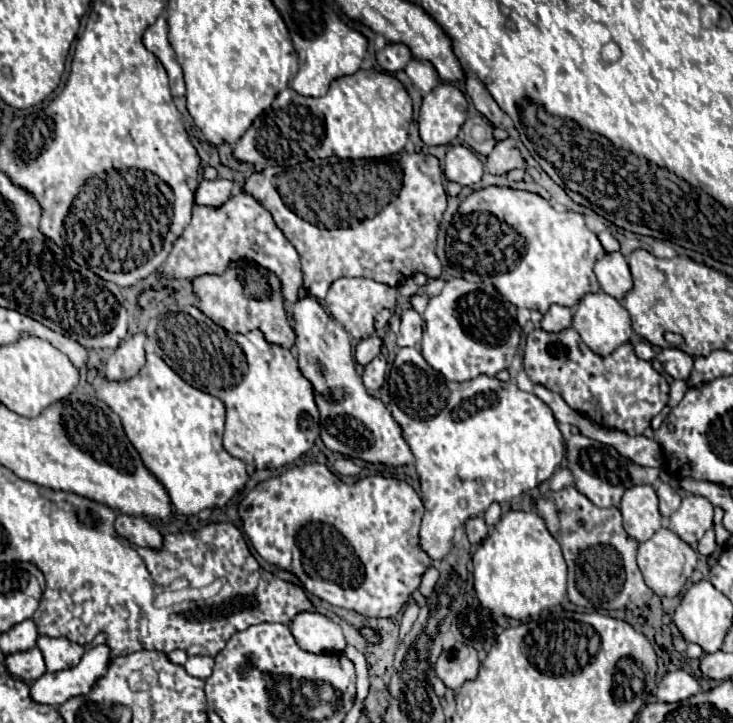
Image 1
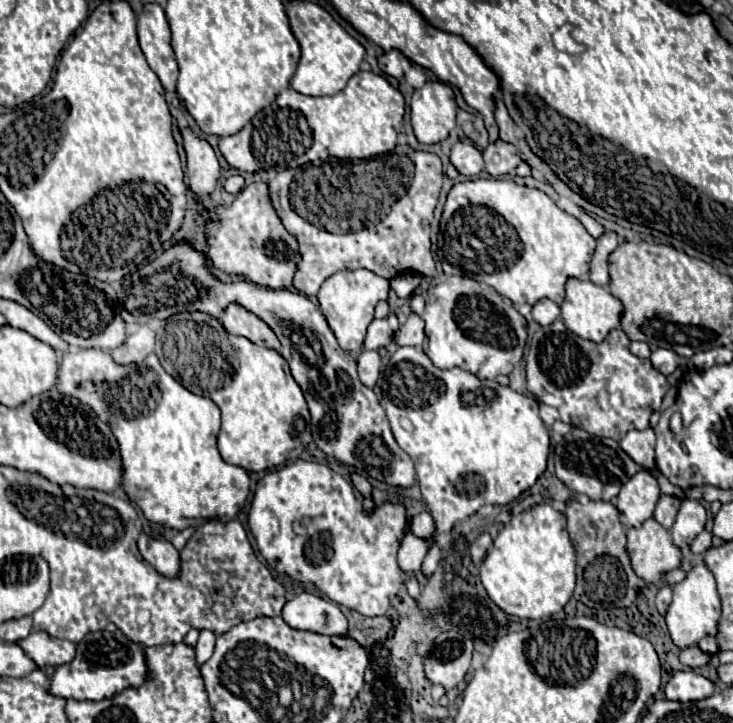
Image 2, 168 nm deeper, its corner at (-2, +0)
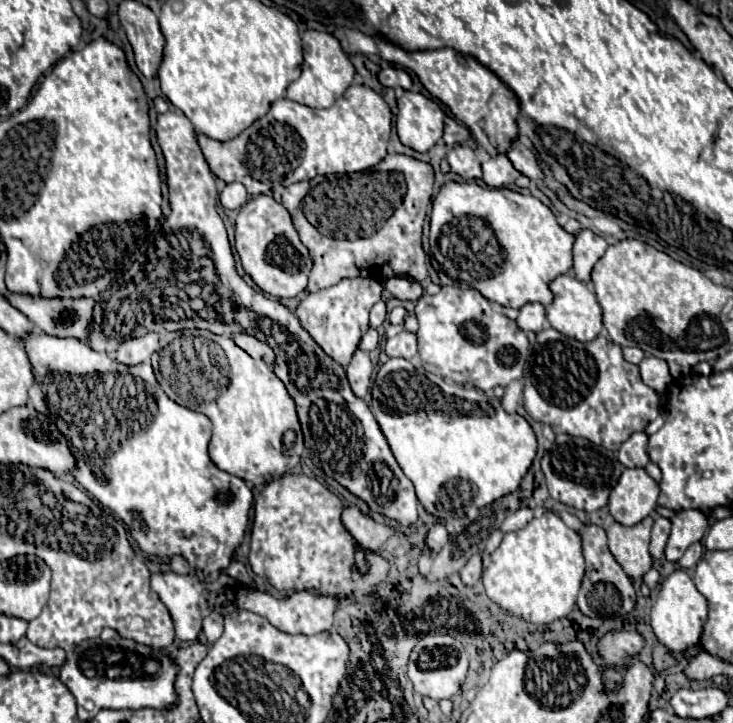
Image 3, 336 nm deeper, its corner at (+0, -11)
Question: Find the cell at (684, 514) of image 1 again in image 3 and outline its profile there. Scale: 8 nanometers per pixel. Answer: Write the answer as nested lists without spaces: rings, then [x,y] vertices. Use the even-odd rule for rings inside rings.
[[[687,509],[687,511],[679,511],[671,519],[671,523],[673,527],[665,547],[665,557],[667,561],[679,561],[691,543],[703,539],[709,527],[709,519],[697,509]]]

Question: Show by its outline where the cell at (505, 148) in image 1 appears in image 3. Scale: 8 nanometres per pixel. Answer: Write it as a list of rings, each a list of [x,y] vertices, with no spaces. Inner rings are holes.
[[[495,155],[483,161],[483,181],[489,187],[507,187],[515,183],[521,173],[511,165],[507,155]]]

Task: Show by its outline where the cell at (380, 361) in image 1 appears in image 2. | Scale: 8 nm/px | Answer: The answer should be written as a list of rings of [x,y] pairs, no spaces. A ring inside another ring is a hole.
[[[363,350],[361,356],[357,358],[357,368],[359,368],[359,380],[367,388],[373,388],[379,378],[379,368],[381,368],[379,354],[375,350]]]

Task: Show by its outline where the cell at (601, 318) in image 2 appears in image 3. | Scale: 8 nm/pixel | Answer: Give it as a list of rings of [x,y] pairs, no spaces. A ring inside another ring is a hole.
[[[559,275],[551,281],[551,291],[555,295],[551,307],[547,309],[547,319],[551,327],[577,341],[593,341],[603,331],[603,311],[589,285],[579,283],[571,275]]]

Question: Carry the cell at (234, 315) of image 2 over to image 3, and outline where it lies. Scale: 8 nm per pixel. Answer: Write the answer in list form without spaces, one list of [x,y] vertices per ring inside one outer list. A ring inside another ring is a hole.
[[[235,333],[235,335],[231,335],[231,339],[233,339],[245,353],[249,353],[251,357],[263,359],[267,365],[273,365],[275,353],[273,353],[273,349],[271,349],[267,343],[255,339],[255,337],[247,335],[247,333]]]

